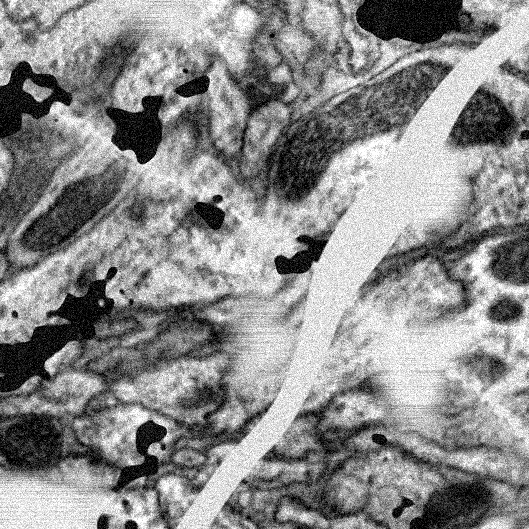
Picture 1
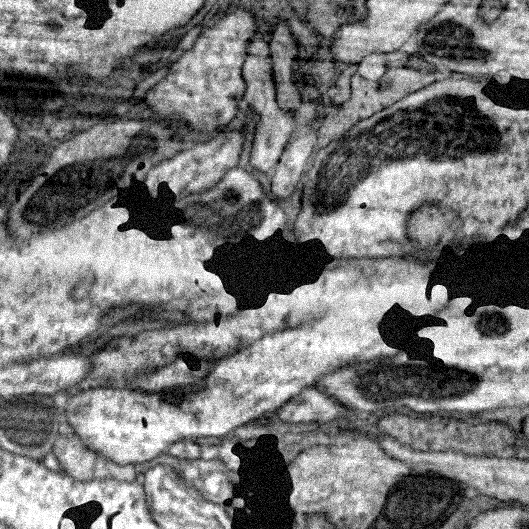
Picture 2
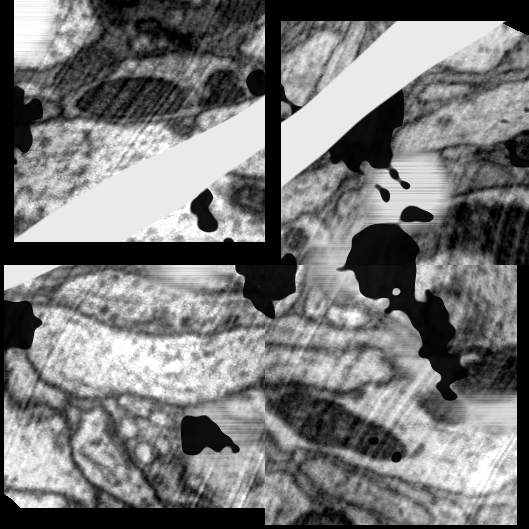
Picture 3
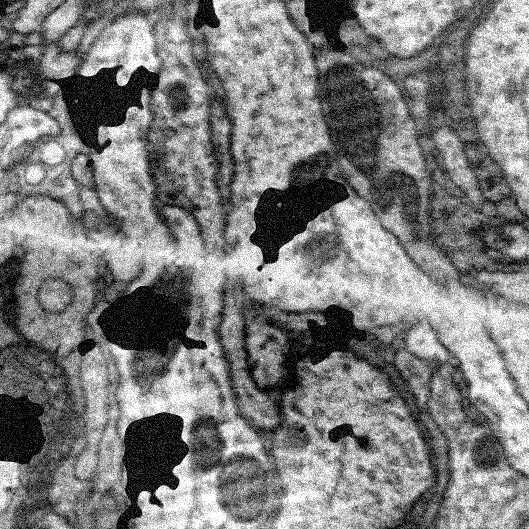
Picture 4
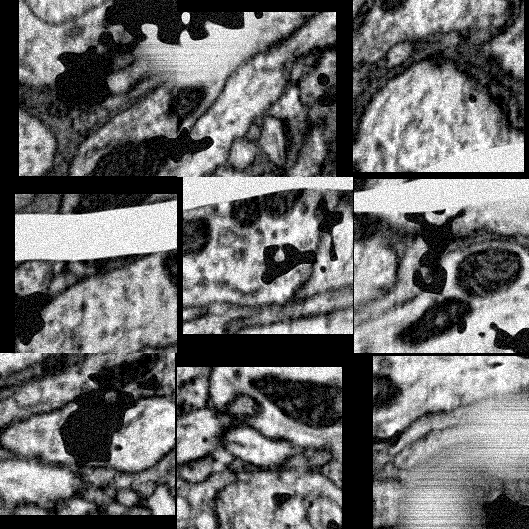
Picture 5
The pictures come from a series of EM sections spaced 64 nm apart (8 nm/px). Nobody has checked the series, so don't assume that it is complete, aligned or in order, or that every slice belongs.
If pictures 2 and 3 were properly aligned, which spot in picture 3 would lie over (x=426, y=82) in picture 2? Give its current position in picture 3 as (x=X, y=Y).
(x=509, y=180)

